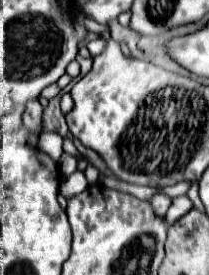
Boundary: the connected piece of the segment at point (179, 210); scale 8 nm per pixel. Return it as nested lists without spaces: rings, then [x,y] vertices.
[[[187,195],[177,197],[177,199],[173,199],[173,203],[171,203],[171,207],[169,207],[167,215],[165,215],[165,221],[167,221],[169,225],[173,225],[179,217],[183,217],[183,215],[185,215],[187,211],[191,211],[191,209],[193,209],[193,203],[189,201]]]

